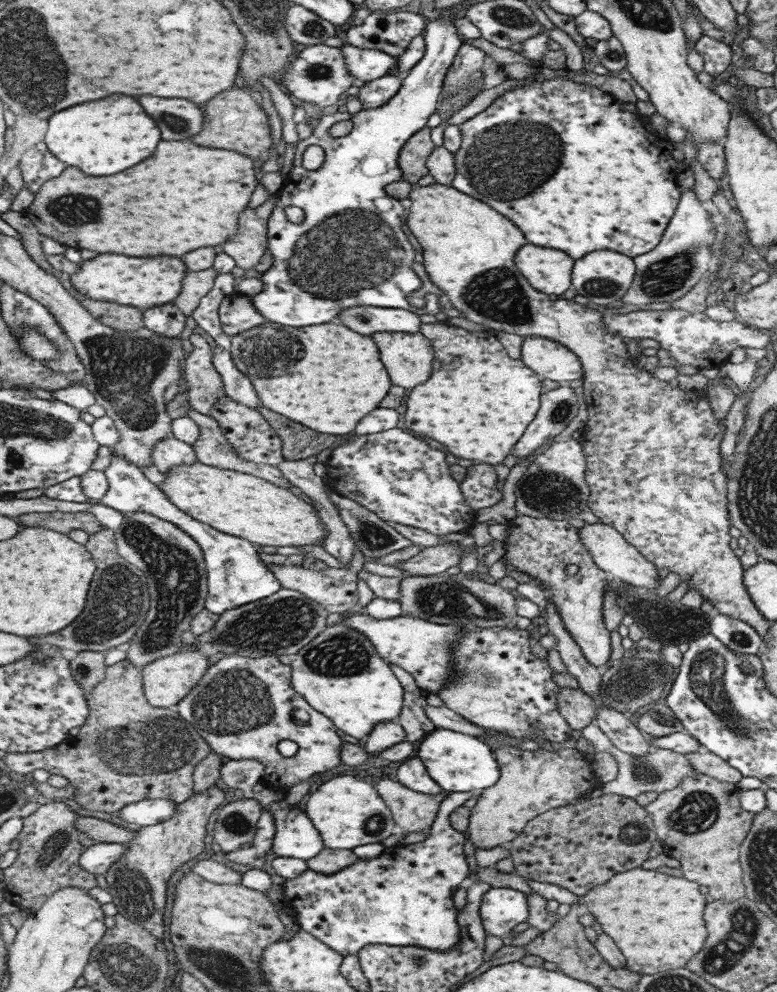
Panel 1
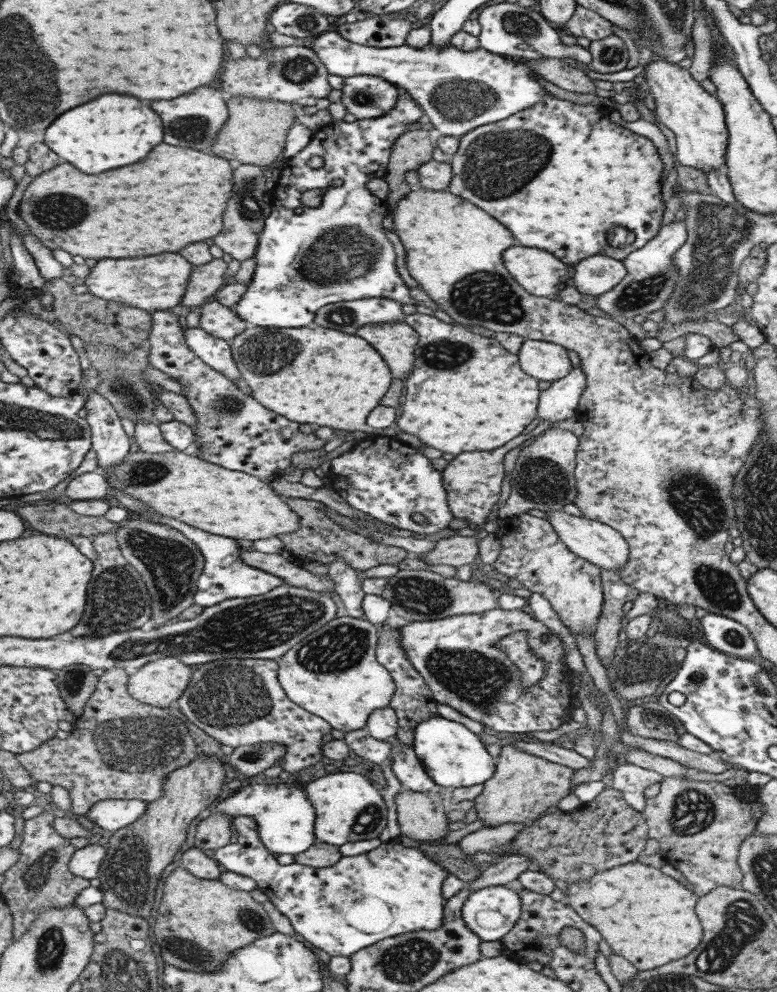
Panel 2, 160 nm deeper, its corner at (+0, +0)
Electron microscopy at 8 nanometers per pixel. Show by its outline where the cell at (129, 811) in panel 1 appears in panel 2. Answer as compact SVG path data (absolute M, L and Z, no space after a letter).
M135 799L101 800L95 802L84 815L87 820L101 827L101 830L116 831L145 813L145 806L145 802Z

